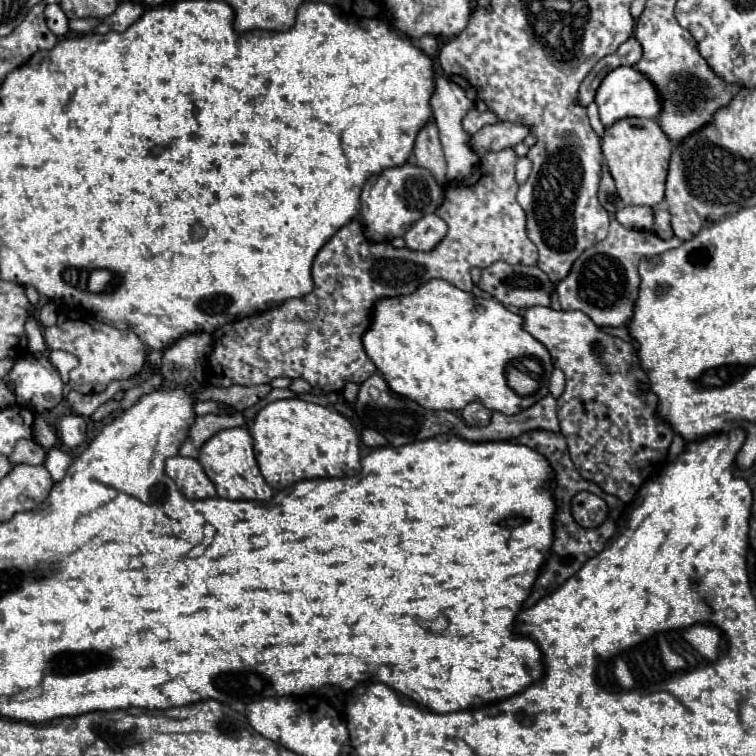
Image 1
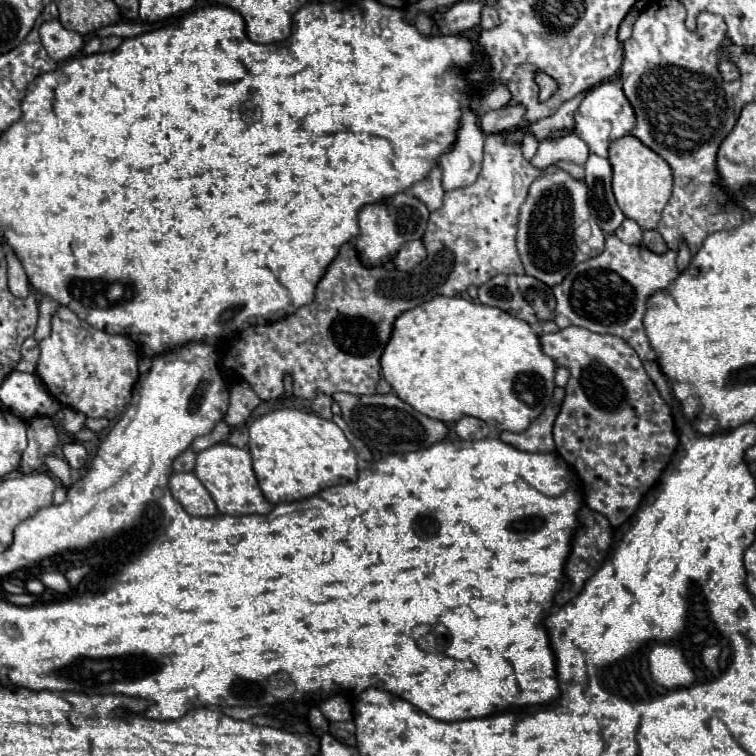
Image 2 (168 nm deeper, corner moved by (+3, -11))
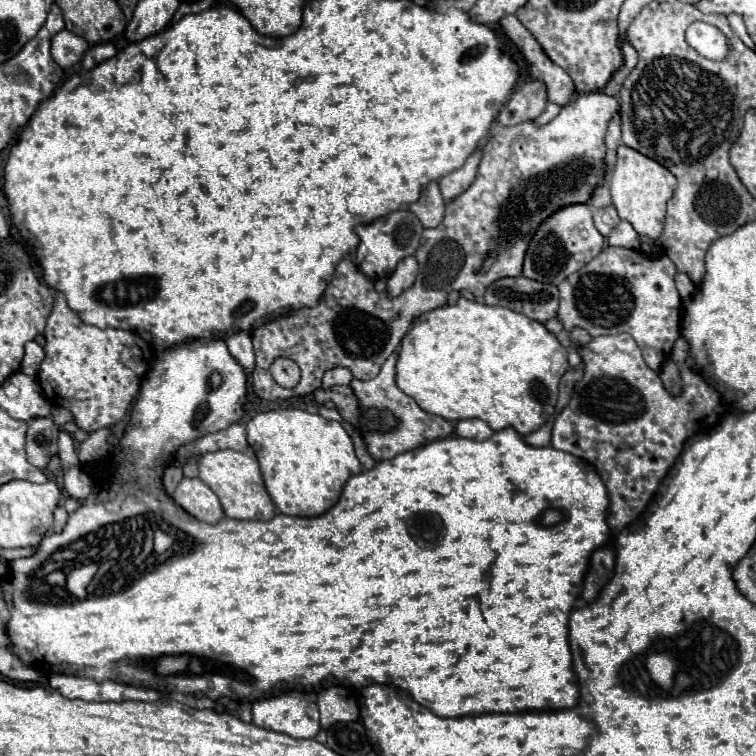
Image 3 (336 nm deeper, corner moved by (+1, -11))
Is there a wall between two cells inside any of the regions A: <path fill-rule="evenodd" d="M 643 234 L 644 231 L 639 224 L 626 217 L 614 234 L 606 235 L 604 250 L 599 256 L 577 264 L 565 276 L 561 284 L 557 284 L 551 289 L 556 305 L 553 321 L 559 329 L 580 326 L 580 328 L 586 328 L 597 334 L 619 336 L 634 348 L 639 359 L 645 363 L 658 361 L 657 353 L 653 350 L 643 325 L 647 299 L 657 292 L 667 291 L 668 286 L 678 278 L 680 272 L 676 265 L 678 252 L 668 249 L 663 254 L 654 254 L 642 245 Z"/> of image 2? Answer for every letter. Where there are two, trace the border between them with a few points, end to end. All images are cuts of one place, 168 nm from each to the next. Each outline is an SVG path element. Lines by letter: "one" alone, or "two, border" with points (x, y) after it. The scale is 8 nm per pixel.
A: two, border (614, 235), (625, 243), (641, 245)

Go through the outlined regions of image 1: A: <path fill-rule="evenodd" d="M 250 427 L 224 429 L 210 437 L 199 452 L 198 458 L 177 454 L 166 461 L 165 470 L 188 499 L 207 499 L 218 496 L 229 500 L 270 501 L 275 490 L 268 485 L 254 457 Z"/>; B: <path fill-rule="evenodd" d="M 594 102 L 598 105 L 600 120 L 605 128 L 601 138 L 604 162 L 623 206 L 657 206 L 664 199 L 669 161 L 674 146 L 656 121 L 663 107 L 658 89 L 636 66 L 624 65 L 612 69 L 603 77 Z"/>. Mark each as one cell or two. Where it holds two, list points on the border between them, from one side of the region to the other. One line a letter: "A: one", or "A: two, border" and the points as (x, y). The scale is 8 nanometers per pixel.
A: two, border (197, 458), (196, 460), (209, 478), (217, 495)
B: two, border (655, 118), (624, 116), (605, 128)

